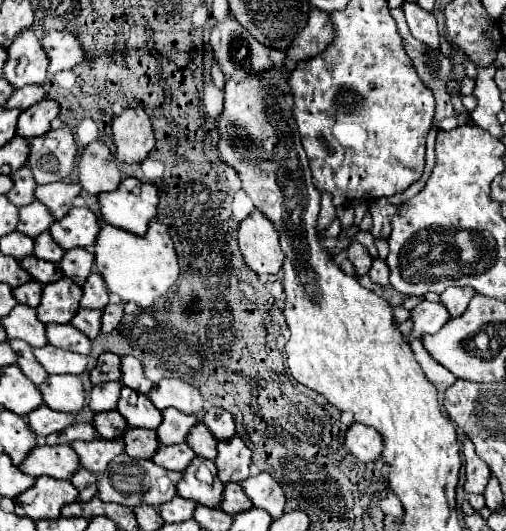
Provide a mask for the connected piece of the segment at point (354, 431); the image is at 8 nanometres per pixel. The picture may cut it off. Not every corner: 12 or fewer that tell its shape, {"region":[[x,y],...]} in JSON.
{"region":[[353,423],[343,443],[363,463],[381,457],[381,435]]}

